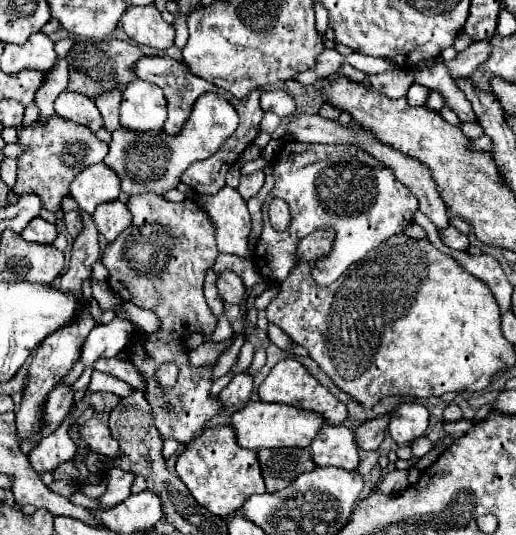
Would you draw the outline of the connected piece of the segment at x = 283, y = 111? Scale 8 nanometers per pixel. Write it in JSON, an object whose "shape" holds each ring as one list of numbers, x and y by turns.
{"shape":[[277,89,277,91,263,91,261,95,261,107,263,111,271,111,283,119,291,117,295,113,295,101,289,93]]}

